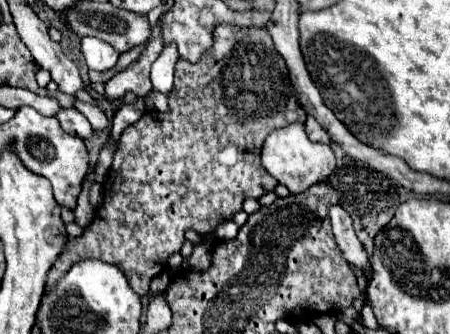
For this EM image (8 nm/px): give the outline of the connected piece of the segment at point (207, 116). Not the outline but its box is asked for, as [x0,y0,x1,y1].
[47,23,305,295]

